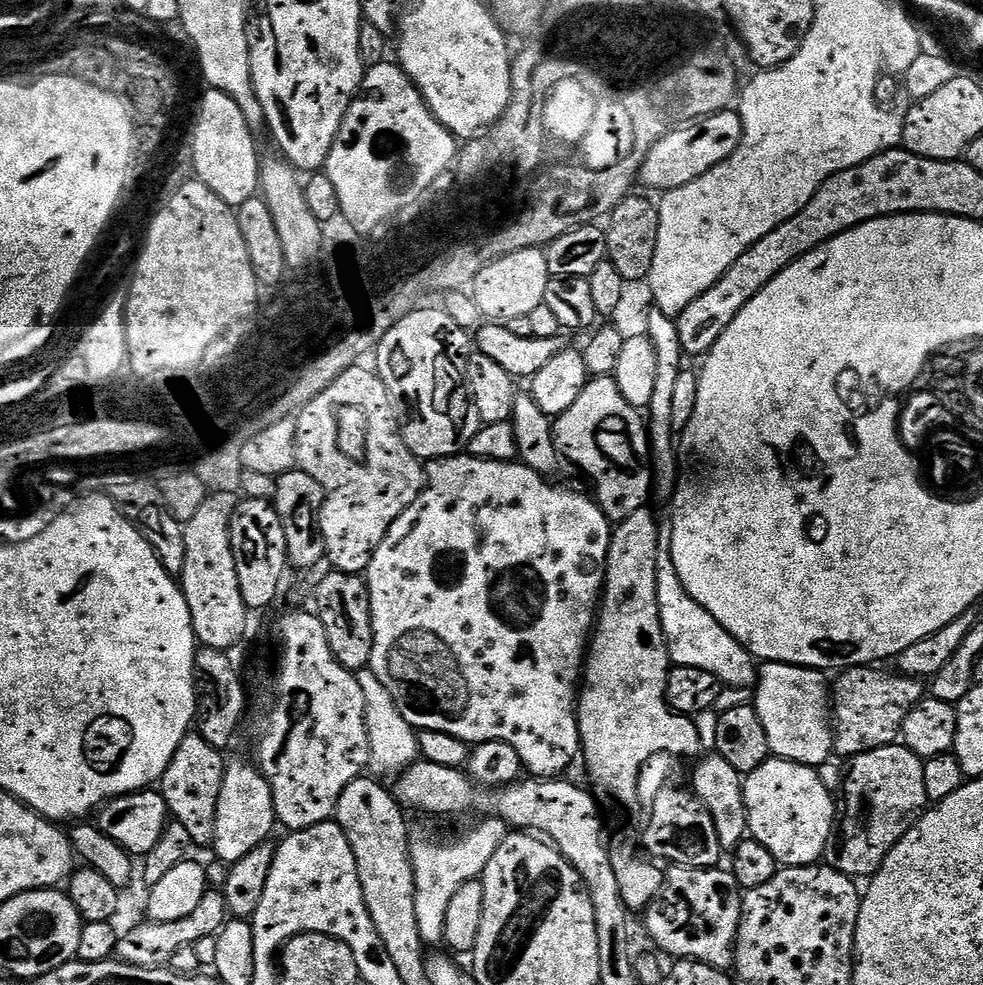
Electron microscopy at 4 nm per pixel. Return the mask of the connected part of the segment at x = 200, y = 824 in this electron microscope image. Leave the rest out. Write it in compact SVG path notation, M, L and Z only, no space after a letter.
M190 734L182 738L170 766L166 766L164 776L158 781L158 790L166 798L168 815L172 820L182 822L182 827L189 832L193 845L211 845L214 826L218 818L218 794L222 794L222 778L226 760L223 760L221 749L210 746L206 738Z

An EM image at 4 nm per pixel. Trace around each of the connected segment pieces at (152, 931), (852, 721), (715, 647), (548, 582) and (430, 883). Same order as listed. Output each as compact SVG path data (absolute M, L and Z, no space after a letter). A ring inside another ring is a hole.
M209 890L193 912L186 914L186 918L177 918L174 922L154 922L145 919L144 924L134 925L128 933L125 931L116 944L116 956L123 964L130 966L166 968L171 965L174 954L178 954L178 950L193 947L198 942L202 942L202 938L219 936L229 919L230 913L223 891Z
M876 666L850 668L839 673L830 692L834 705L834 752L837 757L851 758L878 750L901 739L906 714L919 700L925 699L926 688L921 681L901 676L895 670L879 672Z
M661 538L658 542L658 610L662 618L662 630L668 643L668 655L673 665L694 666L694 670L706 670L714 674L727 690L718 694L715 711L734 710L734 706L752 704L758 675L758 664L752 653L745 650L682 586L678 570L674 570L674 554L671 539ZM728 688L732 688L728 692Z
M461 454L458 456L445 456L442 460L433 460L426 468L426 487L420 493L419 498L404 511L397 520L392 523L388 531L388 537L377 546L372 552L372 560L366 569L366 579L368 581L368 593L370 594L370 610L372 611L372 629L374 630L374 642L372 643L372 658L370 667L372 673L390 690L390 698L398 706L402 718L410 722L410 726L417 730L438 730L442 734L450 734L454 738L464 741L469 746L485 744L486 742L506 742L518 750L518 758L525 769L528 768L533 777L536 778L560 778L572 763L577 763L580 751L580 727L576 721L576 709L578 707L578 685L582 680L582 669L586 659L586 649L590 643L590 633L594 628L594 621L598 616L598 605L602 599L604 591L604 571L606 570L606 558L610 550L612 541L613 525L608 519L608 515L601 510L599 503L588 496L583 496L580 492L575 492L572 488L559 488L552 484L551 479L545 478L539 472L530 470L526 465L519 462L509 462L506 460L479 460L475 456Z
M488 818L480 823L484 824L478 825L473 832L468 832L449 844L431 844L428 840L422 841L421 844L412 844L412 869L416 872L418 930L425 945L444 944L446 906L450 906L450 898L454 898L458 886L462 886L467 880L483 877L490 858L494 858L494 850L498 850L498 846L510 831L507 824L495 818Z

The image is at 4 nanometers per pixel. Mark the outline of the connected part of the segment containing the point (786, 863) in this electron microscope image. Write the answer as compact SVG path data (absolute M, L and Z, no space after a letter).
M770 758L758 766L758 770L747 773L743 777L744 805L748 815L748 831L751 839L762 842L770 854L774 854L777 865L785 868L797 868L798 866L810 866L821 863L824 851L828 845L828 839L832 836L832 829L836 827L838 804L828 793L824 785L821 773L815 768L808 768L798 762Z

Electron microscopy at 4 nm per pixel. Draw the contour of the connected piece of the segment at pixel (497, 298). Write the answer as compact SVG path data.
M527 248L490 262L490 266L486 266L472 279L470 294L485 321L507 322L528 316L530 310L544 303L549 278L545 249Z

